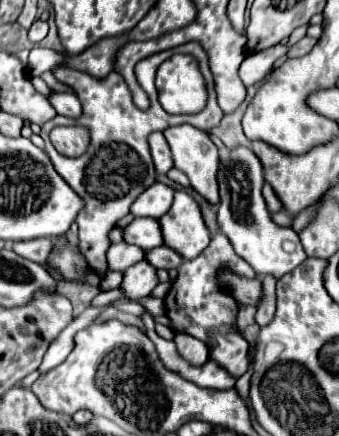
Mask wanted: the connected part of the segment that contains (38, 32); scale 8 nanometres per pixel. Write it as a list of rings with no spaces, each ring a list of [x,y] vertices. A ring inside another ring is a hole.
[[[37,19],[33,25],[31,25],[31,29],[28,31],[29,41],[39,42],[45,38],[47,35],[47,31],[49,31],[49,25],[45,23],[45,21],[41,21],[41,19]]]

